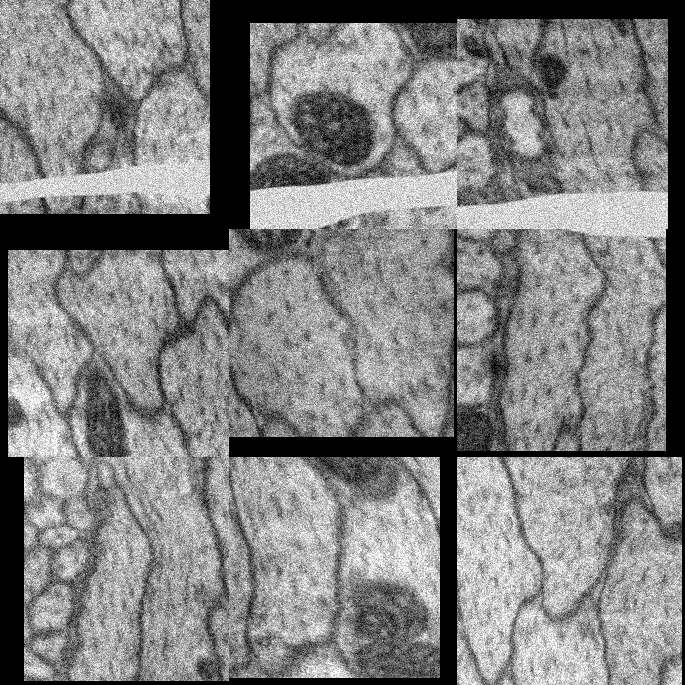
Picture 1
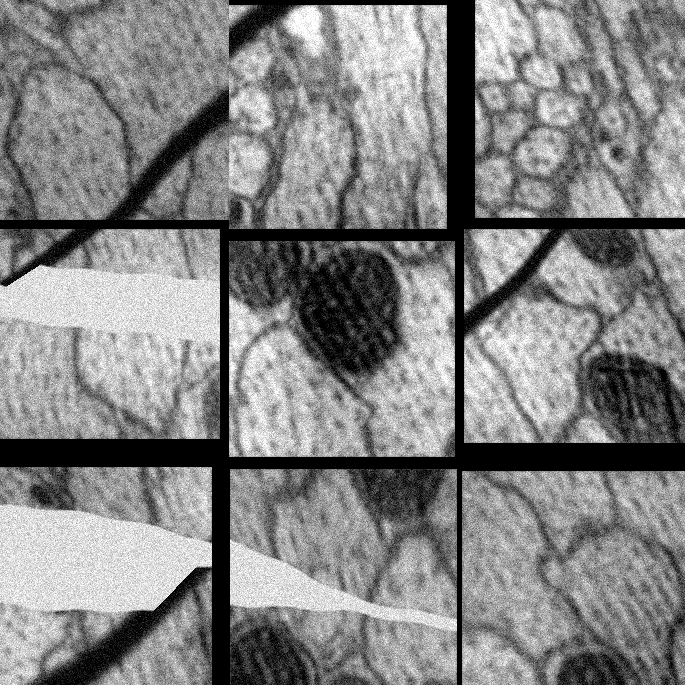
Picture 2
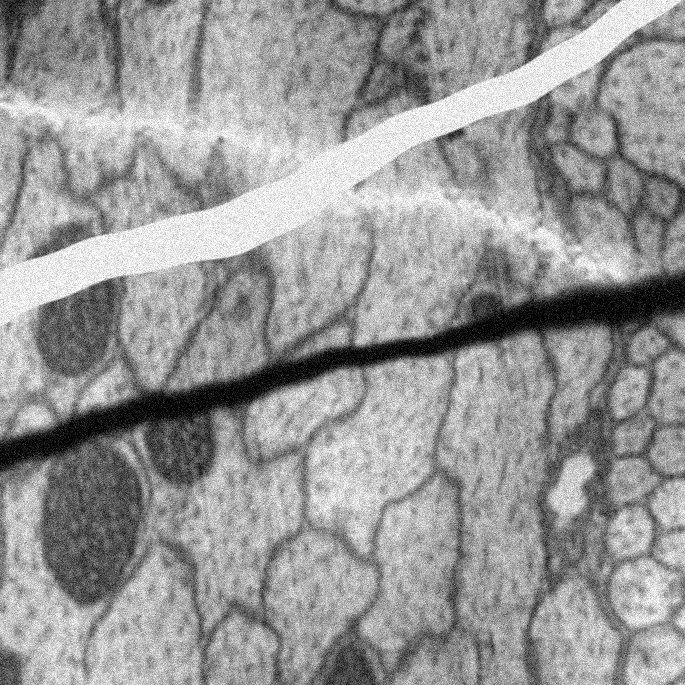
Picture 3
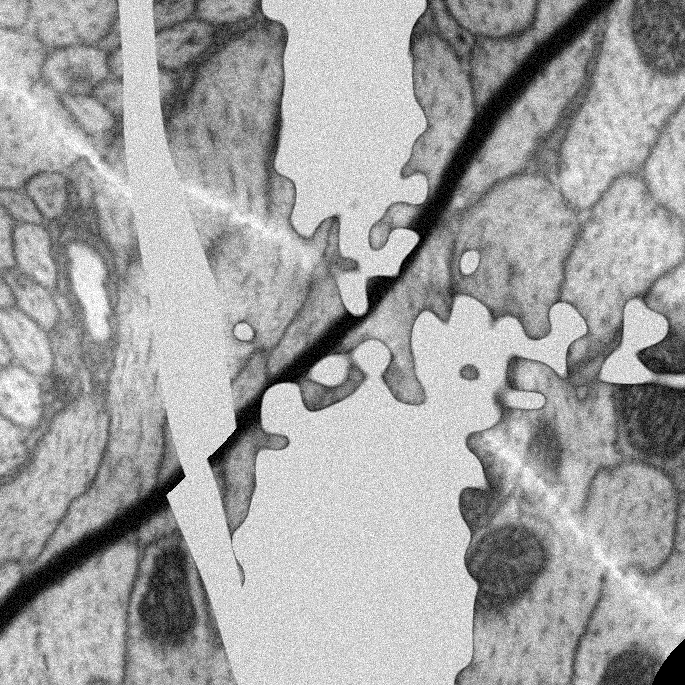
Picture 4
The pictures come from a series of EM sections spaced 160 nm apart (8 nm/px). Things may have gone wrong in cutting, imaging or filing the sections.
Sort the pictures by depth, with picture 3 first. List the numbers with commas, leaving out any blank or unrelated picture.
3, 2, 4, 1

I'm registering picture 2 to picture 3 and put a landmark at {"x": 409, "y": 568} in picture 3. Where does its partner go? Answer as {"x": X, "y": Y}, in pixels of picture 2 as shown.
{"x": 511, "y": 587}

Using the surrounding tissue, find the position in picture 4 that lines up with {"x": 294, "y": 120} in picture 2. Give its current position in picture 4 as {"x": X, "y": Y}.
{"x": 64, "y": 442}

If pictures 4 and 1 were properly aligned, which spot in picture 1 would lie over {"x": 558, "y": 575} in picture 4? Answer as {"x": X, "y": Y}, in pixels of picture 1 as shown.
{"x": 406, "y": 235}

